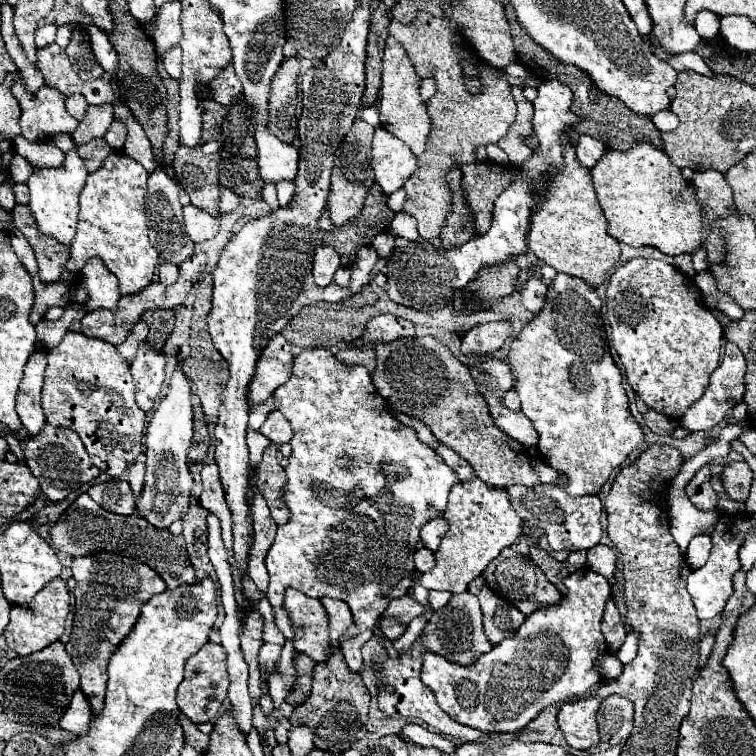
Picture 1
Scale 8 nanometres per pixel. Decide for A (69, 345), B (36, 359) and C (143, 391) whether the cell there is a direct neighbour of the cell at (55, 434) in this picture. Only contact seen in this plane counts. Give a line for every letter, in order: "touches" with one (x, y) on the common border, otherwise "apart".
A: touches (79, 439)
B: touches (38, 433)
C: apart

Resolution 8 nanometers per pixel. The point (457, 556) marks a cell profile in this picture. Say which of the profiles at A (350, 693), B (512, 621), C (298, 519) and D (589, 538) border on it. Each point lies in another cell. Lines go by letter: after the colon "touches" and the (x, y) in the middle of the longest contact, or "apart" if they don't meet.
A: apart
B: touches (472, 581)
C: touches (448, 498)
D: touches (513, 507)

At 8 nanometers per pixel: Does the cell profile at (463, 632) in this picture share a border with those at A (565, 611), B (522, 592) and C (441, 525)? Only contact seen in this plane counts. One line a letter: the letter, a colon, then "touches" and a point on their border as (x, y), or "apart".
A: touches (460, 663)
B: apart
C: apart

